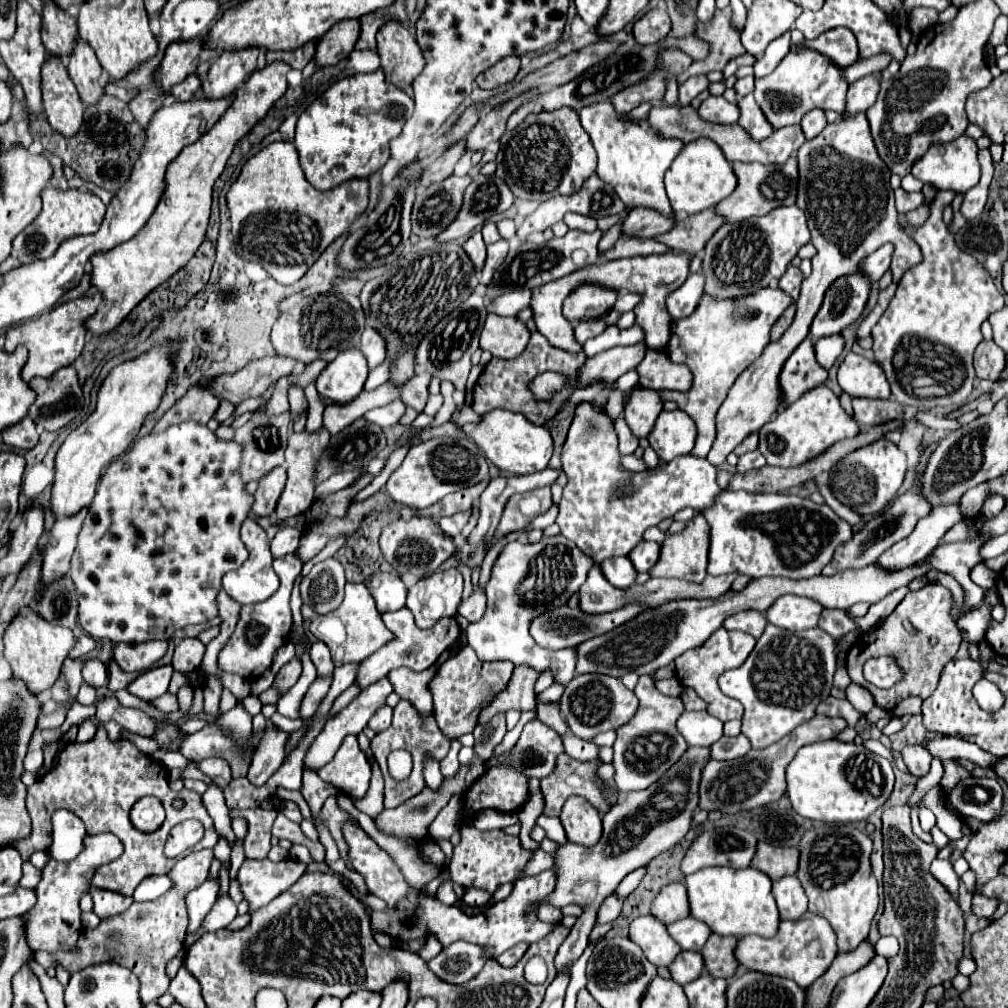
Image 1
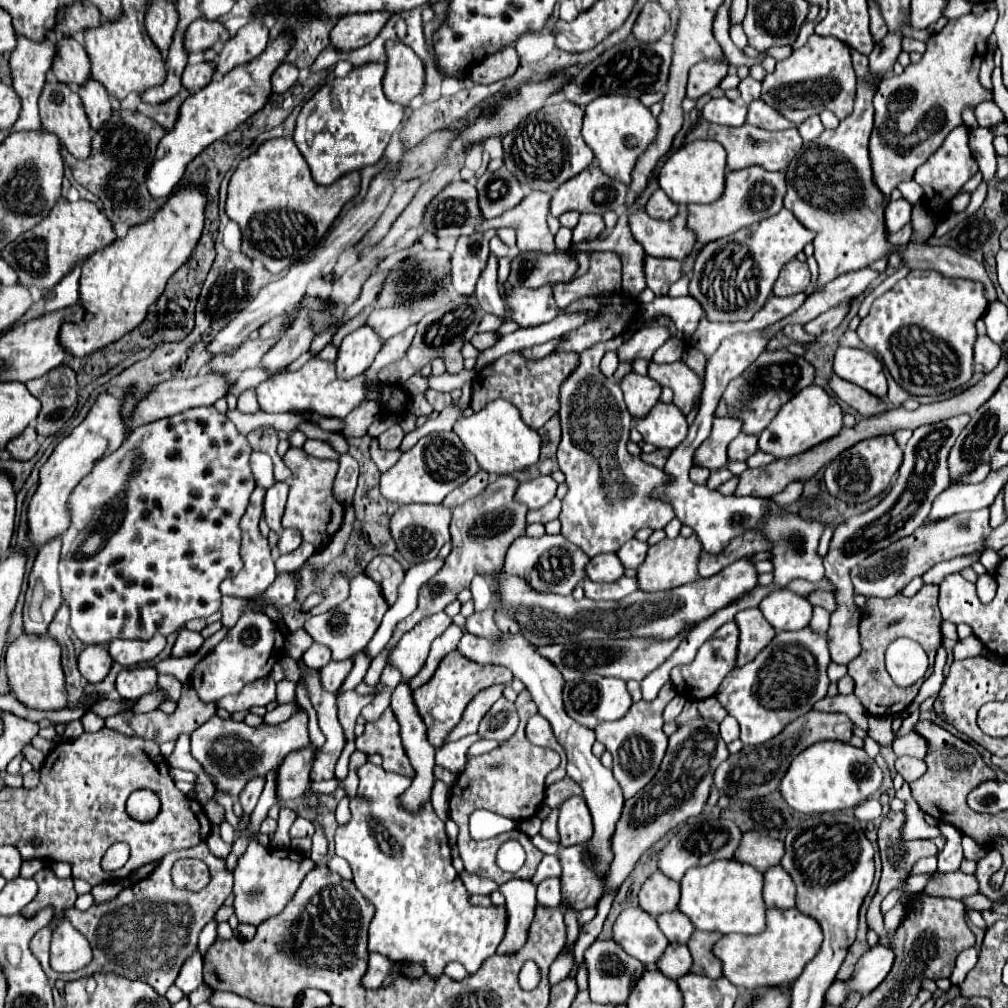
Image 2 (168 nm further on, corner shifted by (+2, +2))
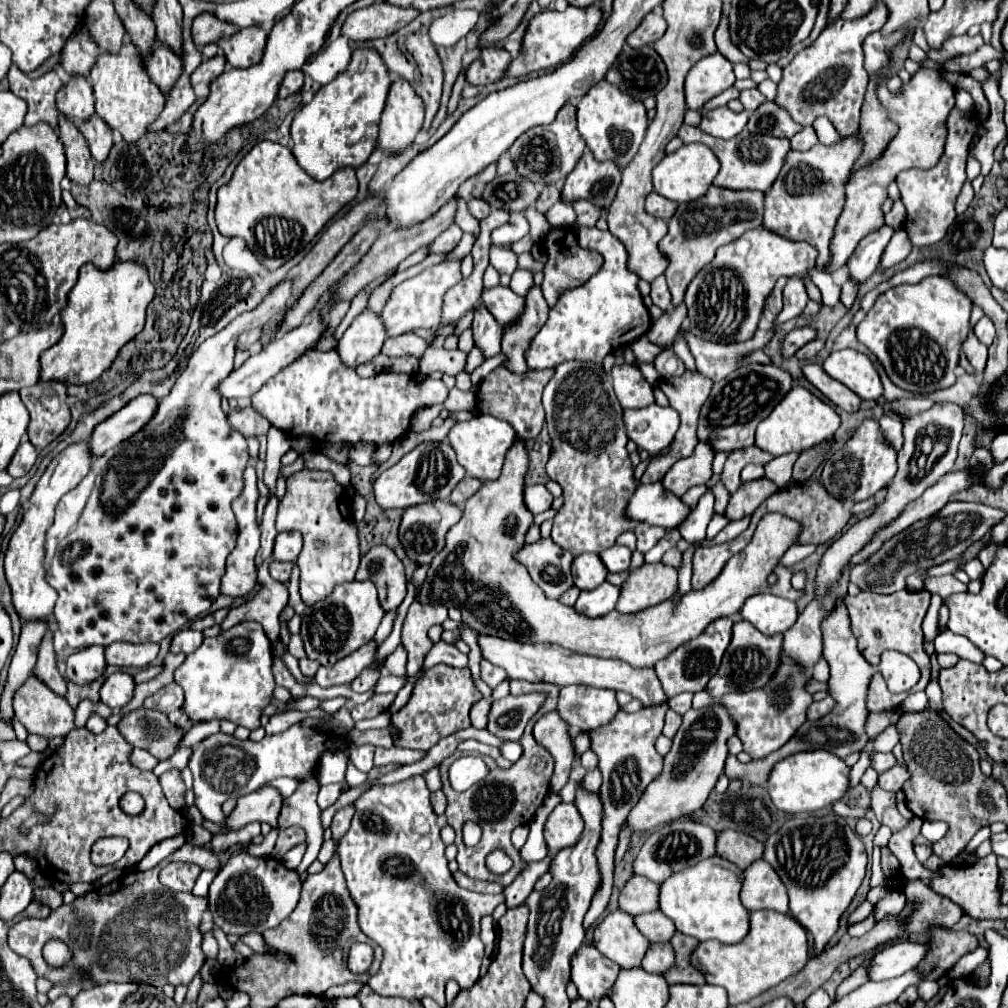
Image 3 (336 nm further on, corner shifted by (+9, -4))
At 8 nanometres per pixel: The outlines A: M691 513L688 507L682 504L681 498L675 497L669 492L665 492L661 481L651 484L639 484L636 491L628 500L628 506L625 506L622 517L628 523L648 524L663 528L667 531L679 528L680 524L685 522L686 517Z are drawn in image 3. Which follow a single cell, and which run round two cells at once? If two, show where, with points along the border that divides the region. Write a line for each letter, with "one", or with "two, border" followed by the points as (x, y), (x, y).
A: one

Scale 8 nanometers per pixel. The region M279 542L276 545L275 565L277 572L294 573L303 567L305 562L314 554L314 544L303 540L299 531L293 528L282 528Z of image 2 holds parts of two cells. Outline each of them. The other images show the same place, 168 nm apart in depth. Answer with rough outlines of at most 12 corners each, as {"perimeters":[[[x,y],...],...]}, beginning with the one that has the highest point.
{"perimeters":[[[282,528],[278,533],[277,554],[295,551],[304,541],[299,531]],[[304,540],[295,551],[275,555],[277,572],[294,573],[316,547]]]}

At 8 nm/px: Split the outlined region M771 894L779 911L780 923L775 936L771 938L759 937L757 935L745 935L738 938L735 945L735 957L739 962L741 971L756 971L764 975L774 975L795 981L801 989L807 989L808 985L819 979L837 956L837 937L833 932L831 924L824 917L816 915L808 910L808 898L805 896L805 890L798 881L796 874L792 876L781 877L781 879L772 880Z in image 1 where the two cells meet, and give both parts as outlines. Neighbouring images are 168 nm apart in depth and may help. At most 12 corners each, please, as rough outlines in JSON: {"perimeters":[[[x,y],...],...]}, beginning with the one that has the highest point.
{"perimeters":[[[796,874],[772,880],[771,894],[780,920],[808,910]],[[812,911],[771,938],[738,938],[741,971],[819,979],[837,956],[831,924]]]}

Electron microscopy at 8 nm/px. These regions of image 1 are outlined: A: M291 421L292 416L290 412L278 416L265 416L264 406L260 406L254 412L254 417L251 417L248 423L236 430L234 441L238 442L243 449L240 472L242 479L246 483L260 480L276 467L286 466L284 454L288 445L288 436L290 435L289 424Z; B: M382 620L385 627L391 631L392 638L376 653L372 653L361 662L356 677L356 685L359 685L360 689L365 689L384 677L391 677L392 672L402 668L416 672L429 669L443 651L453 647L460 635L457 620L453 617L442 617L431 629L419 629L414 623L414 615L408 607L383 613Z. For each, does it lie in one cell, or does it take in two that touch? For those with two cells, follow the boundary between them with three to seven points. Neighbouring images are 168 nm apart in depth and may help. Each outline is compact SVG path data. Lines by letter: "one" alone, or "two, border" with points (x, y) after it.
A: one
B: one

